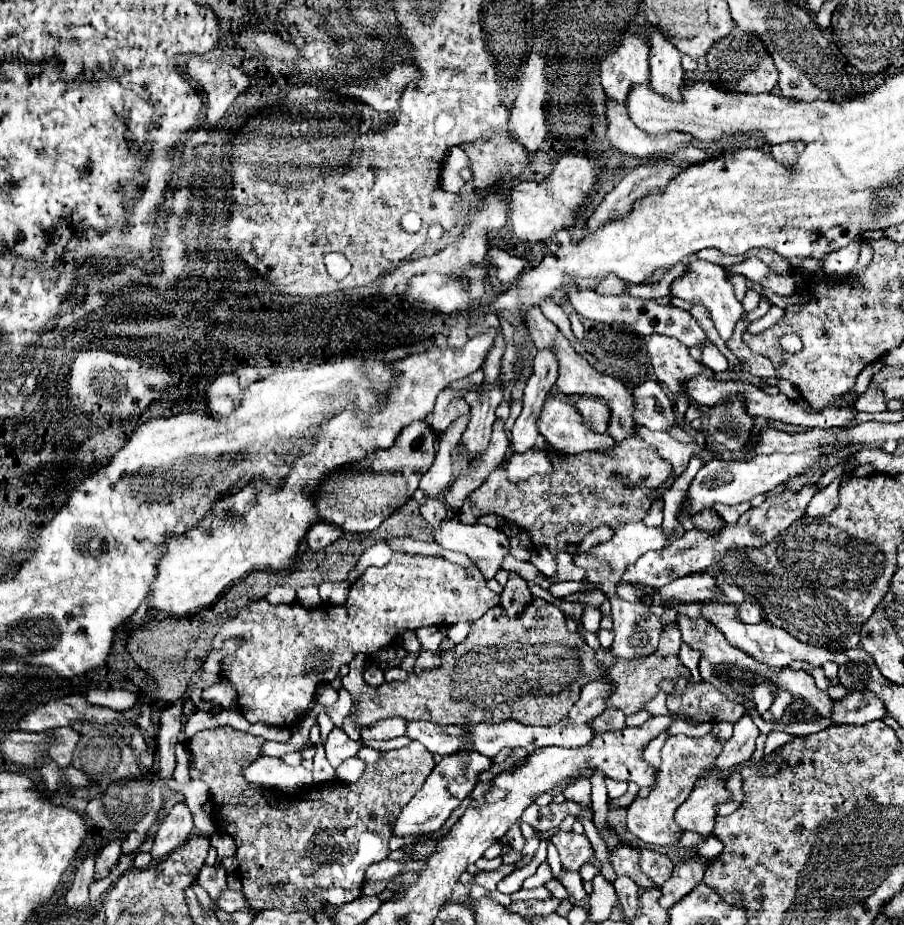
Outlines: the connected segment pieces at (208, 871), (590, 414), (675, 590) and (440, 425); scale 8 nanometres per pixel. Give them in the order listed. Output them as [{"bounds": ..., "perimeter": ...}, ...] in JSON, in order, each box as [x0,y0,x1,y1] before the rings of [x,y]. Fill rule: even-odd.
[{"bounds":[198,866,226,898],"perimeter":[[[202,866],[198,874],[198,884],[210,894],[210,898],[218,898],[218,894],[226,888],[226,868],[224,866]]]},{"bounds":[576,398,610,432],"perimeter":[[[582,398],[576,404],[576,410],[584,418],[584,422],[588,422],[588,426],[592,426],[592,430],[606,432],[606,426],[610,420],[610,408],[604,402],[594,402],[592,398]]]},{"bounds":[658,574,718,602],"perimeter":[[[690,574],[686,578],[678,578],[670,582],[658,592],[664,596],[664,600],[704,602],[716,598],[718,588],[716,588],[716,578],[712,574]]]},{"bounds":[430,388,468,432],"perimeter":[[[444,388],[436,398],[430,424],[434,426],[436,432],[444,432],[448,428],[448,424],[462,414],[468,414],[468,404],[466,404],[464,396],[458,390]]]}]

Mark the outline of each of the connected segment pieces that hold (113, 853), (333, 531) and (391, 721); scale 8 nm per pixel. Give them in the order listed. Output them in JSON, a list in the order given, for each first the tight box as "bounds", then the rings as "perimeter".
[{"bounds":[96,840,122,874],"perimeter":[[[110,840],[98,854],[96,860],[96,870],[100,870],[100,874],[108,874],[106,870],[112,866],[112,862],[118,860],[118,856],[122,854],[122,840]]]},{"bounds":[304,522,342,550],"perimeter":[[[316,522],[308,528],[308,534],[304,536],[304,544],[312,550],[322,550],[330,546],[338,536],[342,534],[342,528],[332,526],[330,522]]]},{"bounds":[360,718,406,740],"perimeter":[[[389,718],[376,721],[373,725],[360,730],[362,740],[390,740],[406,732],[406,722],[400,718]]]}]

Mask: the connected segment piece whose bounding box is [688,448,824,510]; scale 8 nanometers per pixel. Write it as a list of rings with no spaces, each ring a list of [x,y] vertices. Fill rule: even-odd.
[[[824,448],[806,450],[800,454],[766,454],[766,456],[756,456],[748,462],[710,460],[698,470],[696,478],[692,480],[692,484],[688,488],[688,500],[692,502],[694,510],[704,510],[704,506],[708,506],[712,510],[714,504],[736,506],[740,502],[752,500],[756,494],[764,494],[764,492],[774,490],[778,484],[790,480],[792,476],[802,474],[804,470],[814,466],[814,462],[822,454],[822,450]]]

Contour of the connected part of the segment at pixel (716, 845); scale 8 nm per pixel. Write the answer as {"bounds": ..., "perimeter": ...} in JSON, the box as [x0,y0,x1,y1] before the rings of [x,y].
{"bounds":[692,836,722,862],"perimeter":[[[710,836],[710,838],[702,840],[700,844],[696,844],[692,850],[694,850],[694,858],[702,858],[702,860],[710,862],[712,858],[716,858],[722,852],[722,842],[718,838]]]}

